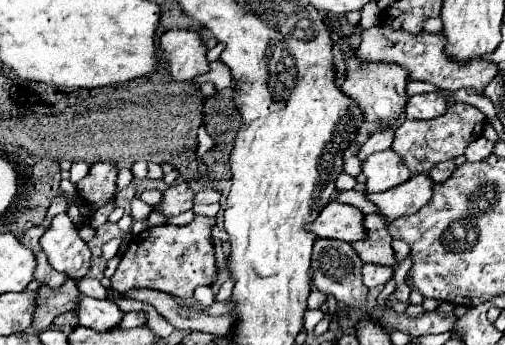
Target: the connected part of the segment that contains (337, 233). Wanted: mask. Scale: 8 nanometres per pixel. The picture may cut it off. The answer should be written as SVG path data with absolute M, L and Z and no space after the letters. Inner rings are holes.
M329 202L319 214L319 218L307 226L307 230L311 230L319 238L359 242L365 238L363 218L365 214L355 206L347 206L341 202Z

